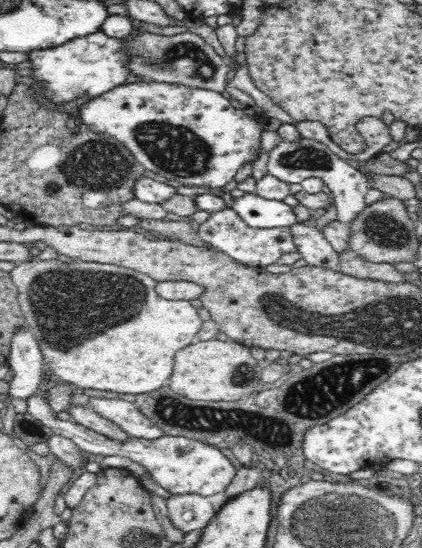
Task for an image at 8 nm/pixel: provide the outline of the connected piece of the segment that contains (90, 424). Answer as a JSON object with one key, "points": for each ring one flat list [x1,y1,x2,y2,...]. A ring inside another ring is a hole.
{"points":[[71,405,67,412,71,415,74,423,94,430,107,438,123,442,130,437,119,425,102,417,90,406]]}

